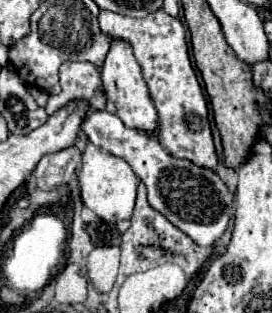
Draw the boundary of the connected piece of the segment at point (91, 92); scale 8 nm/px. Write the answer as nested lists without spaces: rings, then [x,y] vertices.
[[[65,62],[59,70],[61,92],[49,96],[45,106],[47,114],[55,114],[59,108],[73,100],[85,100],[91,110],[105,110],[107,98],[103,92],[100,72],[89,62]]]

